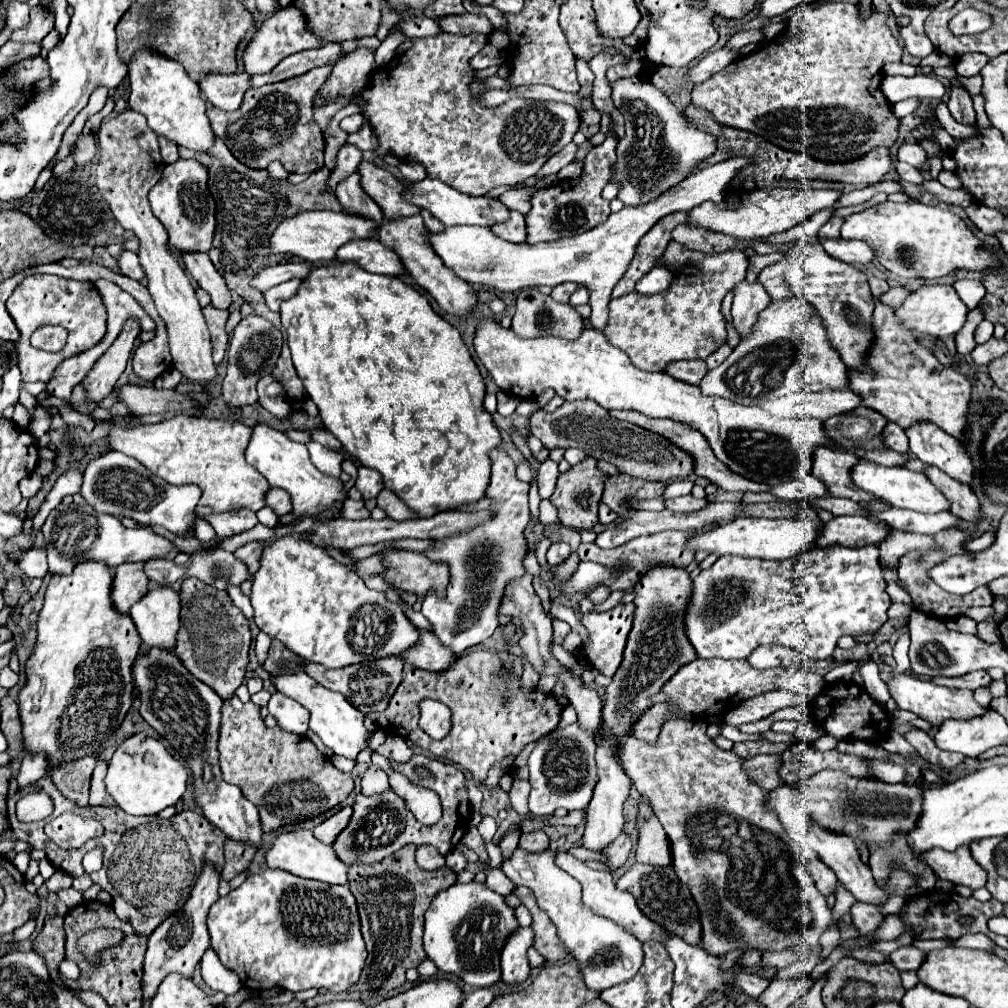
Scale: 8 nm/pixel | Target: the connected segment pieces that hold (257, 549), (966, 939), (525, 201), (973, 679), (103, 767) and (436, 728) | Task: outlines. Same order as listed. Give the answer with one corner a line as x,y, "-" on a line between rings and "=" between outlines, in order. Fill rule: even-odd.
249,542
245,546
241,546
235,556
237,560
245,560
245,564
249,564
249,572
257,572
259,570
259,556
261,556
261,548
263,544
261,542
=
965,934
961,936
955,946
963,946
963,948
975,948
975,950
985,950
985,952
993,952
995,944
987,940
989,936
985,934
=
509,188
507,192
503,192
503,194
499,196
499,200
501,200
507,208
515,208
515,210
519,210
521,214
527,214
527,212
529,212
529,192
531,192
531,188
521,188
521,190
=
979,670
979,672
971,672
971,674
965,674
965,676
959,676
959,678
943,678
943,676
939,676
933,682
939,684
939,686
947,686
947,688
977,690
977,688
989,686
993,682
993,678
989,676
987,670
=
97,756
97,766
91,778
91,796
89,796
89,806
115,806
115,800
107,794
103,778
107,772
107,762
101,762
=
423,700
421,702
419,726
433,740
441,740
443,736
447,736
447,732
451,728
451,710
437,700

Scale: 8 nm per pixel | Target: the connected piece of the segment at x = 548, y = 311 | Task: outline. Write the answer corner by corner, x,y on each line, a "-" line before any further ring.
537,288
521,290
515,306
517,312
511,328
521,338
555,334
575,340
583,330
583,320
575,308
541,294

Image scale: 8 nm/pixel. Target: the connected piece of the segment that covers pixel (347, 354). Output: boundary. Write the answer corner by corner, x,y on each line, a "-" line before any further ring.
331,262
327,266
315,268
299,286
299,292
289,298
285,304
281,304
281,322
287,332
287,342
291,348
293,364
297,368
299,378
305,384
305,390
309,398
317,404
319,416
323,426
343,444
343,448
355,456
363,466
377,470
383,476
383,486
391,492
395,492
409,510
413,510
419,518
429,518
445,510
459,510
461,506
469,506
479,502
489,486
491,480
491,466
493,460
489,460
489,452
501,444
501,434
487,410
483,410
483,398
485,398
485,380
479,374
479,368
475,360
471,358
471,352
467,350
461,334
445,320
441,318
427,298
419,294
415,288
403,284
395,276
379,276
369,274
363,268
359,268
353,262

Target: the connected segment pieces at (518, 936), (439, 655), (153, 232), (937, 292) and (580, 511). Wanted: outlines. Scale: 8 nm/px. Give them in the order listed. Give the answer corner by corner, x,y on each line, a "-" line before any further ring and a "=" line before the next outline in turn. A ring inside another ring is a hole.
517,928
509,940
505,940
505,948
501,950
501,978
509,984
519,984
529,976
529,960
527,950
533,946
531,928
=
417,628
419,632
419,640
413,648
405,650
405,654
401,654
401,658
409,664
413,664
415,668
423,668
423,670
445,670
449,668
449,664
457,658
453,652
449,652
445,646
441,646
441,642
437,640
437,636
429,630
=
127,108
125,112
117,114
115,118
107,120
101,124
101,128
97,130
97,142
99,142
99,166
97,166
97,188
101,192
101,196
107,200
113,216
119,220
119,224
125,228
125,230
131,230
139,242
141,242
141,248
139,248
139,262
141,266
145,268
145,274
147,274
147,288
149,288
149,294
155,302
155,308
161,316
161,320
165,322
165,328
167,328
167,336
169,336
169,348
171,348
171,356
173,356
173,366
189,380
189,382
199,382
199,384
209,384
215,376
217,376
217,370
215,370
215,364
211,360
211,338
209,338
209,330
207,330
207,324
205,324
205,318
203,318
203,312
201,312
201,306
199,306
199,300
195,296
195,288
193,284
189,282
185,270
181,268
181,264
167,252
167,230
165,226
155,218
153,210
151,210
151,204
147,200
147,192
153,188
153,184
161,178
161,170
165,166
161,154
159,154
159,144
157,144
157,134
149,128
145,116
141,116
139,112
=
921,286
913,292
907,294
905,302
895,310
895,316
899,318
899,324
915,334
927,334
927,336
935,336
935,338
947,338
953,336
963,324
965,324
965,316
967,316
967,308
961,302
961,298
957,296
957,292
953,292
951,286
=
587,456
585,460
581,460
579,464
571,466
565,474
559,474
557,478
557,488
551,494
551,504
559,510
559,520
567,526
567,528
591,528
597,524
597,508
599,502
603,498
603,490
605,490
605,482
609,480
609,476
605,472
601,472
597,468
597,460

